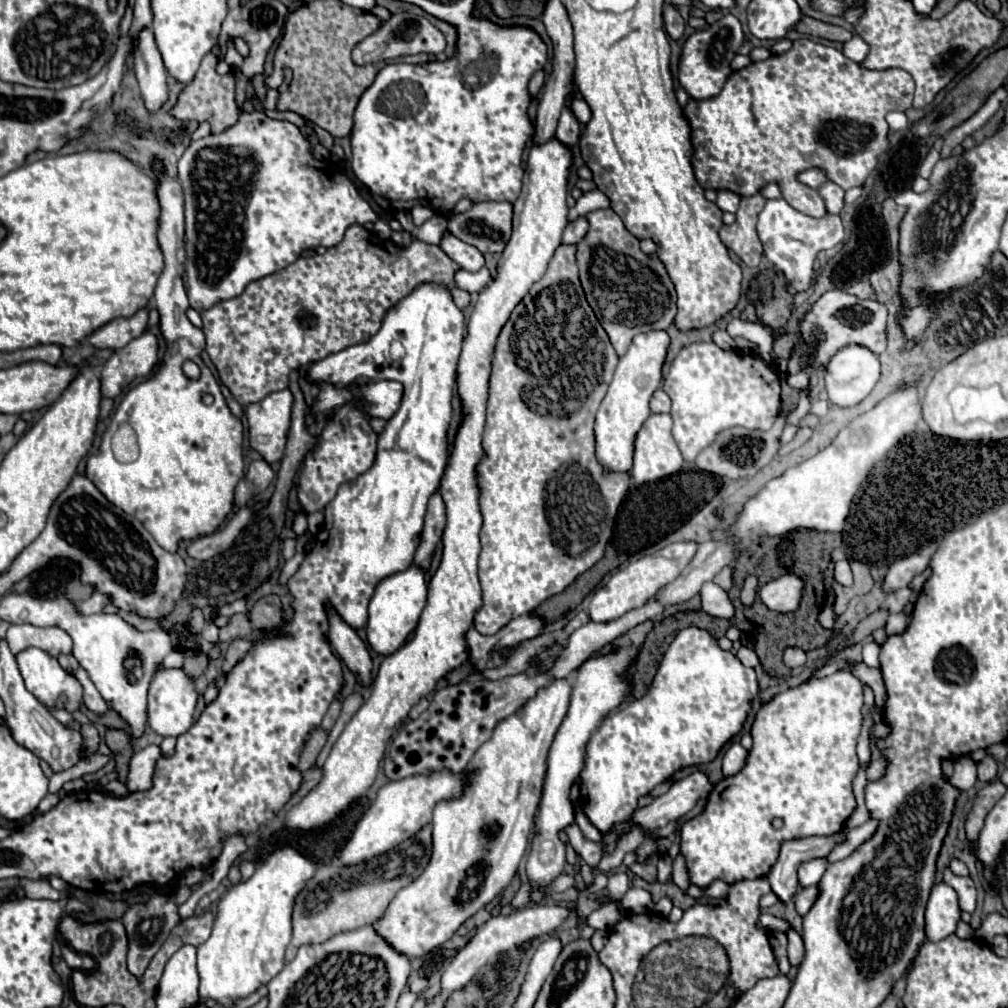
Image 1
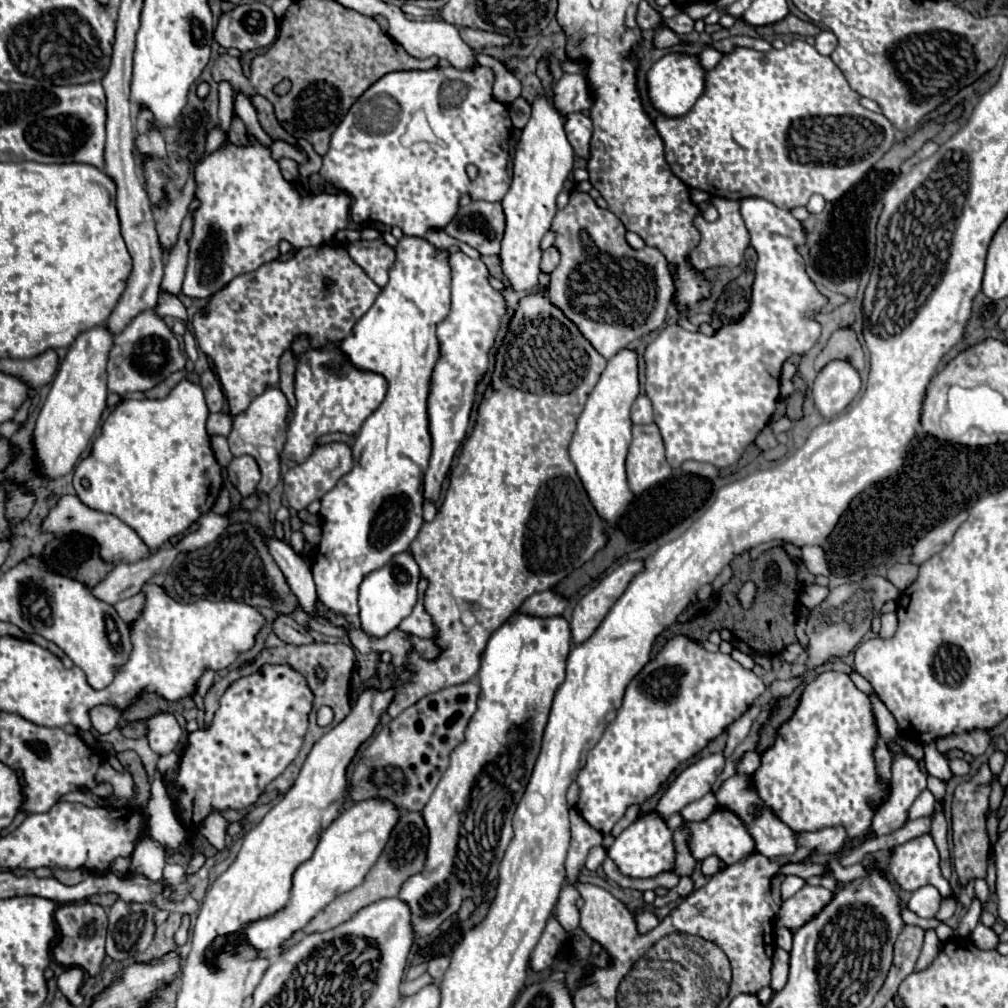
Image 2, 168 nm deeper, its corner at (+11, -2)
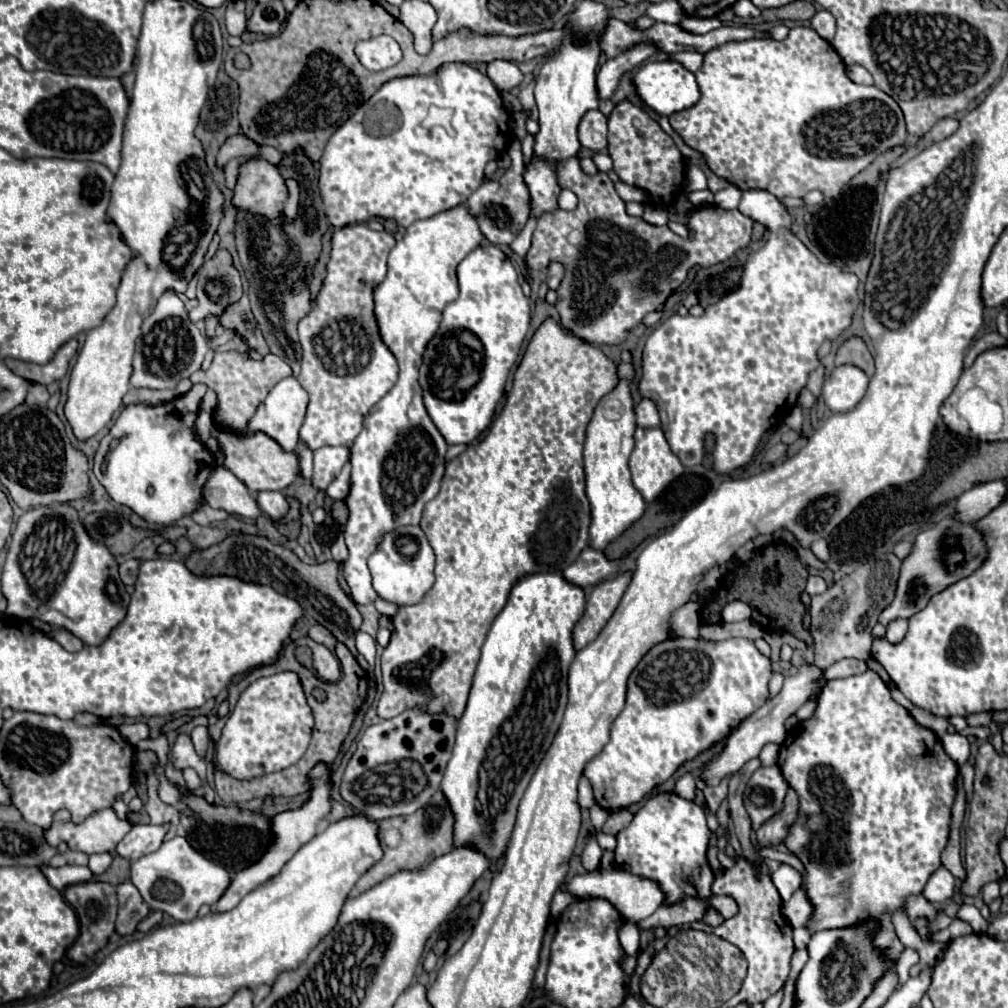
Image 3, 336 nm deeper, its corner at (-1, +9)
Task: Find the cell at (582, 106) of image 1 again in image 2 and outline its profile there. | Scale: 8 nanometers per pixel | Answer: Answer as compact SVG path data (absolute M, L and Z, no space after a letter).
M583 112L569 114L567 124L565 124L565 132L569 136L569 142L575 150L575 154L587 160L589 158L589 140L591 140L591 134L593 134L591 118Z

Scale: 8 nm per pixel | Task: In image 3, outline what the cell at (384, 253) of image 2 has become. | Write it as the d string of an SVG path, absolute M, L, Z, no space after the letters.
M345 225L341 229L335 229L333 233L333 249L331 249L331 259L329 259L329 265L327 265L327 277L325 277L325 283L323 283L323 289L319 293L319 299L317 303L313 305L313 309L307 313L305 319L299 321L299 341L301 341L301 347L303 347L303 361L301 361L301 373L299 373L299 383L303 385L303 389L307 391L309 395L309 405L307 405L307 415L305 415L305 423L301 425L299 429L299 439L311 449L311 451L317 451L325 445L347 445L351 447L355 437L361 433L363 429L363 419L365 415L371 411L371 407L385 395L391 391L391 387L395 385L397 381L397 375L399 375L399 367L397 367L397 361L393 357L393 353L383 345L381 337L379 337L379 331L377 331L377 323L375 323L375 317L373 317L373 287L377 283L383 281L383 277L387 275L387 257L389 257L389 251L395 247L395 237L387 231L373 231L365 225Z

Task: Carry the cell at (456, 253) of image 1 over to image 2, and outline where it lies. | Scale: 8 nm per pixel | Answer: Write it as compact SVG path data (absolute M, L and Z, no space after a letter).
M453 252L449 256L449 264L453 270L451 312L437 326L439 360L431 374L431 386L429 386L429 398L427 398L433 454L431 454L429 468L425 472L425 498L433 502L439 498L441 484L451 466L451 460L467 436L475 390L489 368L487 354L495 344L501 318L507 312L507 302L503 294L489 284L489 270L481 260L473 260L463 252Z

